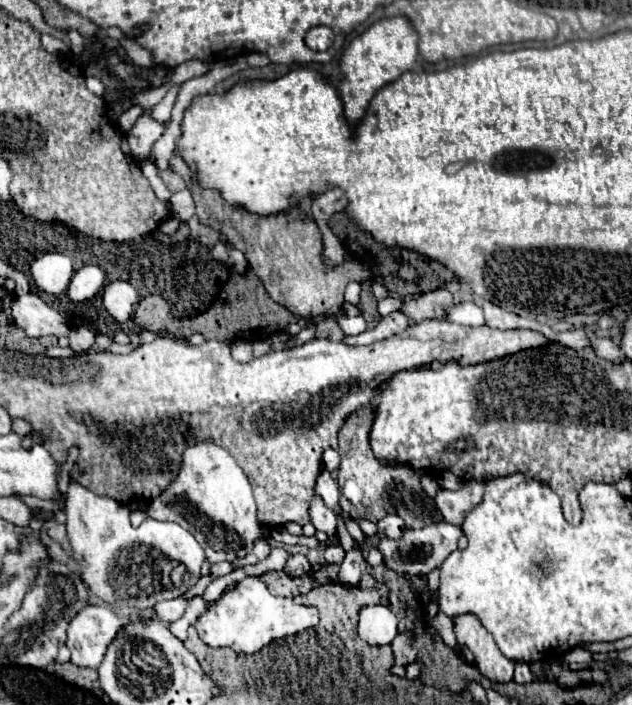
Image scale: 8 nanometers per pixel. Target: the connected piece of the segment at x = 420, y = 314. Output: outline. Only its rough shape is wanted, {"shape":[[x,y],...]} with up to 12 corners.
{"shape":[[447,288],[403,300],[415,322],[443,320],[453,304]]}

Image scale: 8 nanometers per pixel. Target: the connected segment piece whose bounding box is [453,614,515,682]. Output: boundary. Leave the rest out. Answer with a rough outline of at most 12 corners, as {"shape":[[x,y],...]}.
{"shape":[[457,616],[459,646],[475,668],[493,682],[513,680],[515,662],[471,616]]}

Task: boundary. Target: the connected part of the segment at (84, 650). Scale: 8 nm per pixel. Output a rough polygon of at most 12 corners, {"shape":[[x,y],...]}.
{"shape":[[103,606],[83,608],[67,628],[71,662],[97,668],[129,622]]}

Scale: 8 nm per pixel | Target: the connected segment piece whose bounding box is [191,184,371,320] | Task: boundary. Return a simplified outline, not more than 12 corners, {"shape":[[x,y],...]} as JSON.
{"shape":[[191,186],[199,222],[245,254],[267,294],[303,320],[341,312],[345,286],[301,208],[257,216]]}

